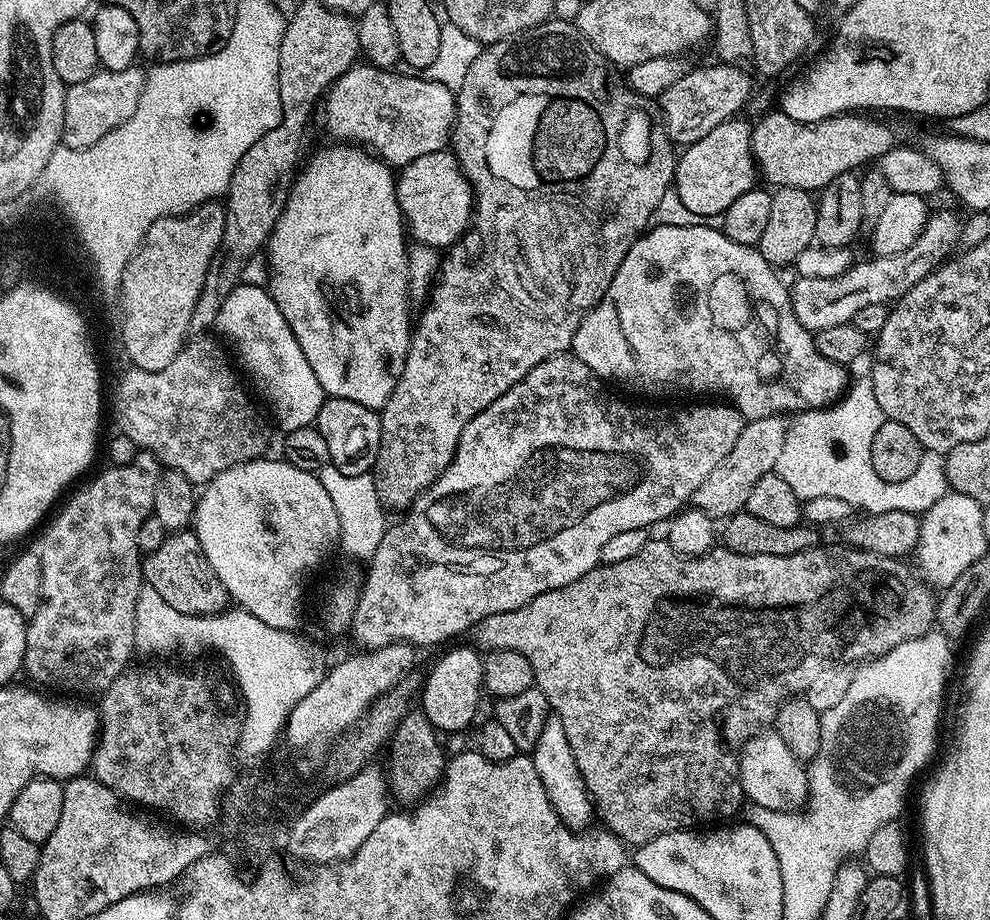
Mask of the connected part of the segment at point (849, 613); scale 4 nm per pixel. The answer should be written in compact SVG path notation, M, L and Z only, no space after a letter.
M649 538L638 554L622 562L599 563L594 570L582 574L582 578L566 586L558 586L558 590L546 590L546 594L538 594L538 598L526 602L526 606L518 606L518 610L506 610L502 614L482 618L482 622L470 629L471 643L485 653L514 650L530 662L535 687L546 694L549 709L562 722L562 730L566 730L566 739L570 742L578 774L582 774L584 788L592 799L595 815L604 823L601 825L625 845L639 846L658 838L658 834L683 832L713 822L728 822L739 810L740 803L746 800L740 781L738 750L757 732L775 721L785 700L806 693L811 684L821 679L822 670L829 666L848 662L844 660L867 662L884 656L894 650L894 646L902 646L902 642L933 631L936 623L937 597L933 589L909 565L908 569L903 559L883 557L882 554L851 546L822 547L808 548L788 557L775 557L774 554L738 554L725 546L713 546L701 556L680 556L668 545L667 539Z

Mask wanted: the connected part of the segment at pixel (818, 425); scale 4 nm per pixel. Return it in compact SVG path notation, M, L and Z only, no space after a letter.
M853 379L836 403L827 408L812 408L808 412L801 412L789 423L786 442L782 442L782 454L778 454L774 471L782 478L782 482L788 483L790 490L794 490L802 502L819 496L830 496L842 498L842 502L850 502L853 510L860 511L861 508L864 514L878 515L892 510L923 514L927 508L934 506L934 502L938 502L938 498L950 491L944 473L945 457L939 452L921 451L918 470L914 470L910 478L902 482L886 482L878 478L874 462L870 462L870 446L874 442L874 434L878 434L878 426L882 426L885 419L884 411L878 406L878 398L874 398L871 379Z

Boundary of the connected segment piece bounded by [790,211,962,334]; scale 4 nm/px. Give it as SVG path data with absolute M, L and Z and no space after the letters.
M933 211L924 224L924 231L917 234L916 241L902 254L893 256L876 256L865 264L853 263L846 274L838 274L838 278L796 278L790 284L792 293L792 309L802 322L802 326L815 334L826 330L829 326L851 324L854 314L865 306L888 304L899 300L910 286L918 286L922 278L935 272L938 265L945 261L953 251L952 247L962 240L962 220L952 212Z

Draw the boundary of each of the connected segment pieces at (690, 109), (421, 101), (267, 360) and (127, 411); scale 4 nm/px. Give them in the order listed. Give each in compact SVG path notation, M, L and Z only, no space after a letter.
M713 62L705 68L689 67L685 71L682 78L678 78L678 82L674 82L674 86L670 86L658 98L660 104L660 112L664 115L664 124L662 120L663 131L667 132L669 140L676 146L687 146L698 142L698 138L702 138L706 134L710 134L710 130L714 130L714 126L718 126L722 122L733 119L737 115L736 112L748 100L748 95L752 92L752 80L743 72L739 63L723 63Z
M357 62L352 65L350 70L346 70L339 78L337 78L332 87L328 89L326 95L323 97L322 105L324 104L324 124L328 127L328 132L340 142L359 142L361 145L367 146L375 155L379 156L385 164L391 166L393 169L399 170L404 168L410 162L414 162L414 158L422 158L422 154L434 154L435 152L443 152L449 147L448 135L453 135L456 127L456 94L450 87L447 88L440 80L423 80L423 75L408 74L412 76L403 76L400 70L385 70L382 68L375 68L374 65L367 62Z
M243 282L237 284L230 294L226 294L226 302L222 302L222 310L218 310L214 328L221 332L219 335L225 341L228 339L232 343L231 351L234 356L236 351L237 356L235 359L240 359L245 370L252 375L281 433L287 434L315 425L326 393L314 370L310 370L310 362L306 362L306 354L302 354L298 338L294 338L294 330L290 330L286 318L282 318L282 310L278 310L267 287L259 288Z
M200 334L189 339L170 366L162 366L162 370L129 367L116 388L116 401L112 404L119 435L133 440L137 449L152 453L165 469L186 474L194 486L207 484L222 474L222 470L230 470L230 466L261 459L268 448L268 436L260 425L260 416L232 369L229 353L220 349L219 339L210 337Z

